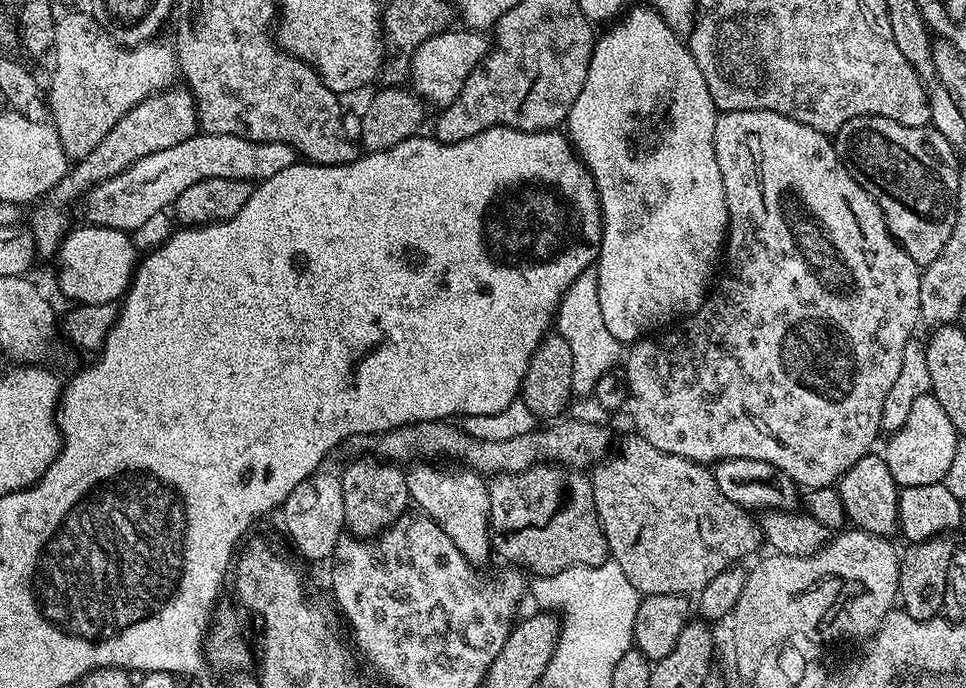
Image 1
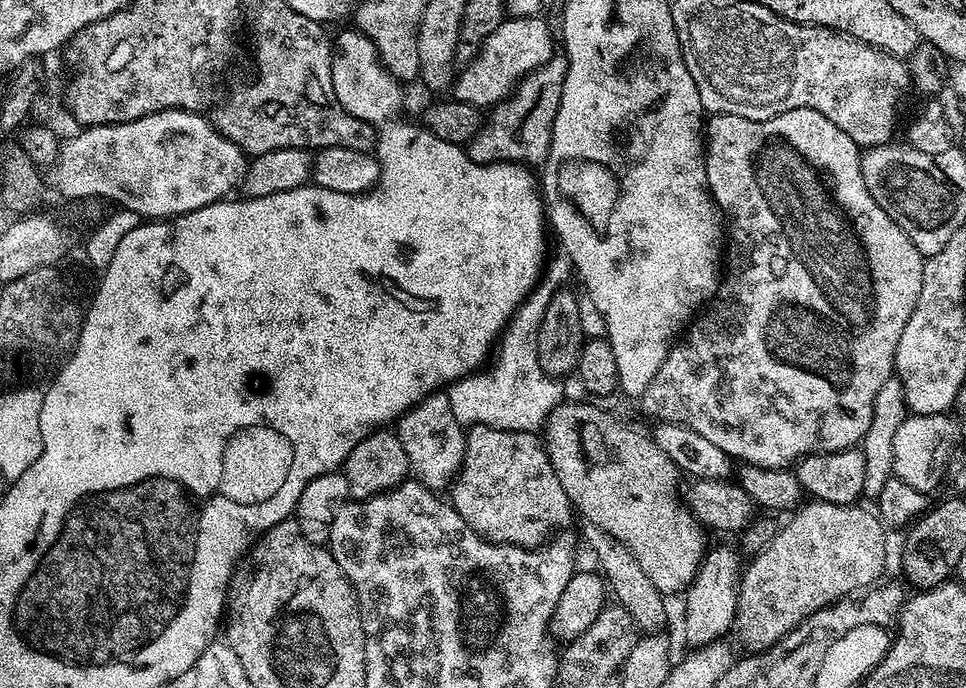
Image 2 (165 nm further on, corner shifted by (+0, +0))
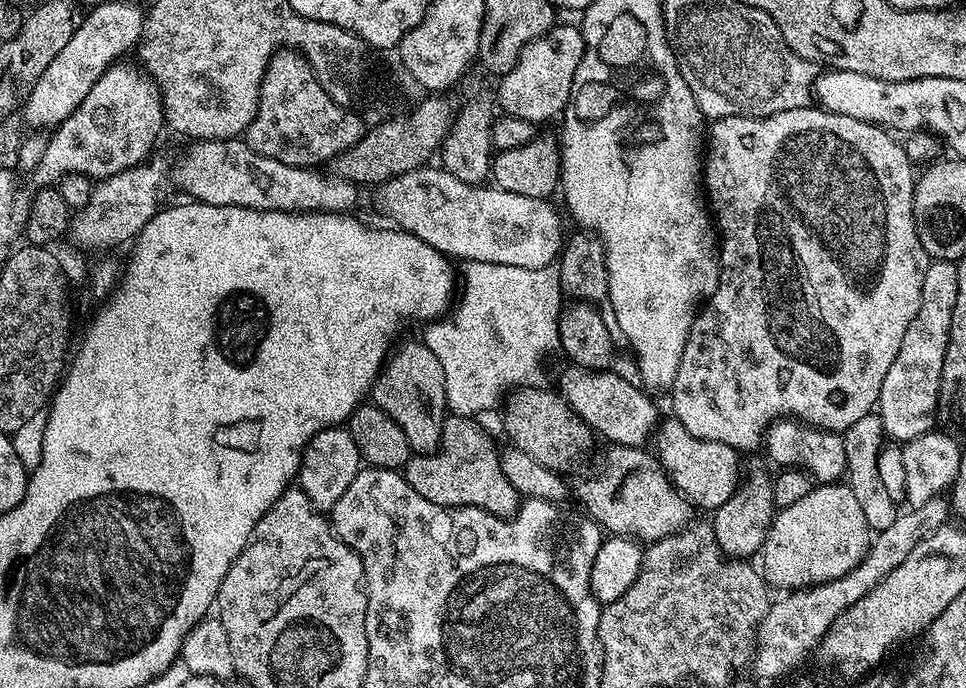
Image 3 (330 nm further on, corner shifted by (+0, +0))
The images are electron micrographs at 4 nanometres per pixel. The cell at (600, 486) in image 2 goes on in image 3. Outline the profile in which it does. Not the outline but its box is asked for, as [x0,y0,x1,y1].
[503,386,594,470]

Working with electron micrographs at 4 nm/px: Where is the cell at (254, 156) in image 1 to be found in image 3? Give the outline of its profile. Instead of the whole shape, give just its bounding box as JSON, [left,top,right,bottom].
[375,167,564,267]

